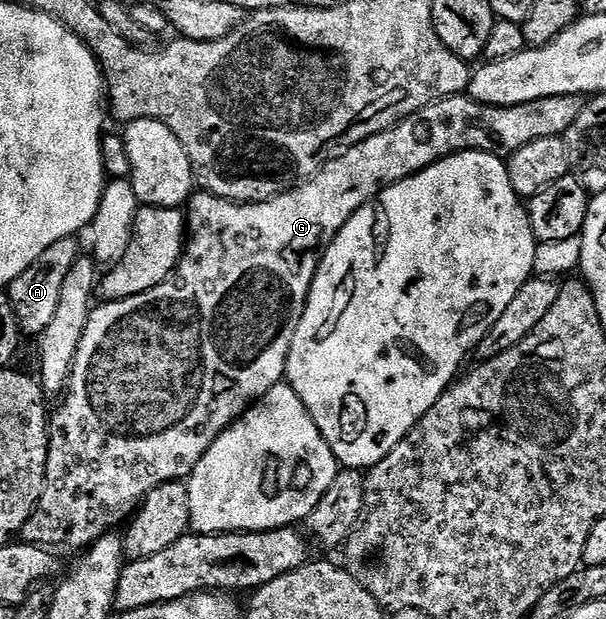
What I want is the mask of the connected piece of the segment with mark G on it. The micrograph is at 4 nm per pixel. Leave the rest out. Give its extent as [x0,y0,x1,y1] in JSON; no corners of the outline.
[21,96,584,550]

